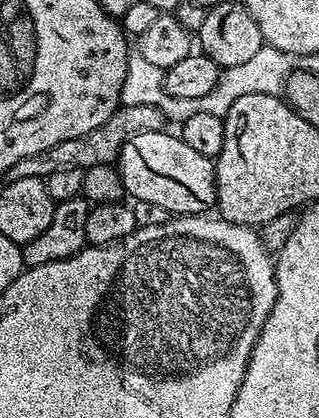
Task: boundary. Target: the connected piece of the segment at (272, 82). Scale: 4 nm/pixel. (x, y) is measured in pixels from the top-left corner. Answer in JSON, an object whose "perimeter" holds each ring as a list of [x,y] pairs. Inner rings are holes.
{"perimeter":[[[264,45],[254,54],[254,57],[245,63],[225,67],[219,76],[218,84],[206,92],[204,96],[198,96],[193,100],[178,100],[171,98],[164,91],[164,71],[154,64],[148,63],[145,57],[135,52],[129,53],[126,64],[126,80],[122,80],[122,92],[120,93],[120,106],[156,106],[164,113],[165,119],[174,120],[179,124],[190,119],[195,113],[209,113],[210,116],[223,116],[230,110],[231,104],[241,96],[256,94],[279,95],[283,91],[285,80],[291,74],[294,64],[291,55],[283,53],[272,46]]]}

